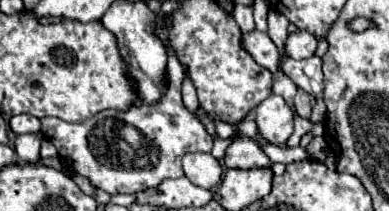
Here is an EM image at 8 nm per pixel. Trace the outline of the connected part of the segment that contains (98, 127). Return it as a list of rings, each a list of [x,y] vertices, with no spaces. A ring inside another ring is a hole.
[[[166,49],[168,51],[168,75],[172,77],[166,97],[162,97],[162,101],[158,105],[132,105],[128,111],[102,111],[96,113],[94,117],[82,121],[82,123],[66,123],[62,119],[56,117],[44,117],[42,119],[42,135],[54,143],[54,147],[58,149],[60,159],[72,167],[72,171],[88,177],[92,181],[92,185],[96,189],[102,189],[110,195],[116,193],[136,193],[142,189],[150,189],[154,185],[160,185],[164,179],[174,179],[174,177],[182,177],[182,167],[180,167],[180,159],[184,153],[192,153],[192,151],[204,151],[210,153],[212,149],[212,137],[204,131],[204,125],[184,107],[182,103],[182,95],[180,95],[180,87],[182,87],[182,79],[184,79],[184,71],[182,71],[182,63],[178,61],[178,57],[174,57],[174,49]],[[124,125],[132,125],[140,131],[144,143],[142,147],[134,149],[130,147],[122,135],[120,129]]]

